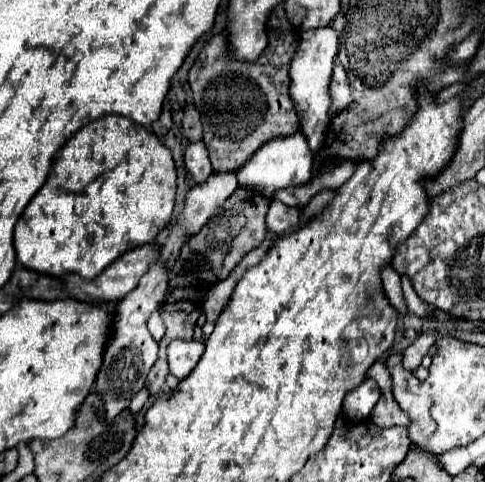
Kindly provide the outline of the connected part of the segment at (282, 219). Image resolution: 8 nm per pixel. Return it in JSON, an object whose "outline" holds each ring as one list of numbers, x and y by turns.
{"outline":[[272,199,268,215,266,215,266,227,272,233,282,233,292,229,300,219,300,209,298,207,288,207,276,199]]}

